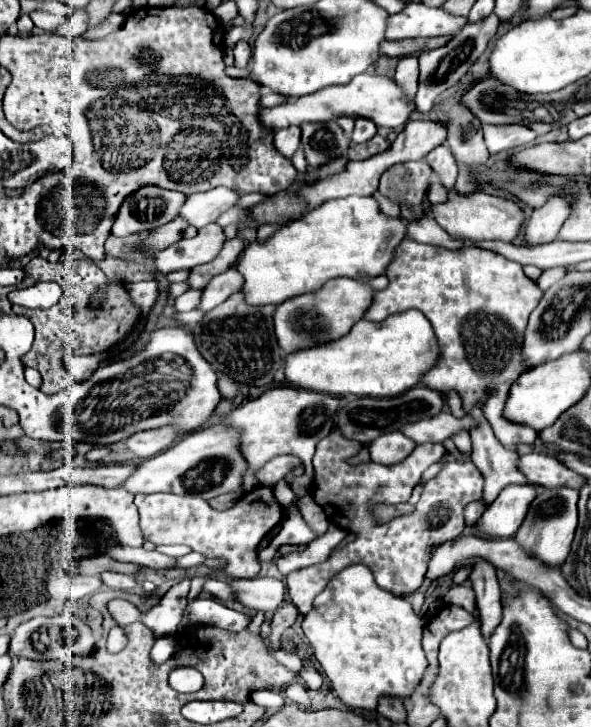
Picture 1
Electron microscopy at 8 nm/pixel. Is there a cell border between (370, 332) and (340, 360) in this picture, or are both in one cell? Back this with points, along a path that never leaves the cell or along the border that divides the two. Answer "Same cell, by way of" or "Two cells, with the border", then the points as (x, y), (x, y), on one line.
Same cell, by way of (353, 343)

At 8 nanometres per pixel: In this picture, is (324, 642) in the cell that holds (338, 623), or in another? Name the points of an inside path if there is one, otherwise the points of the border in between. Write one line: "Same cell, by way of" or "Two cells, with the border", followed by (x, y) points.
Same cell, by way of (330, 639)

